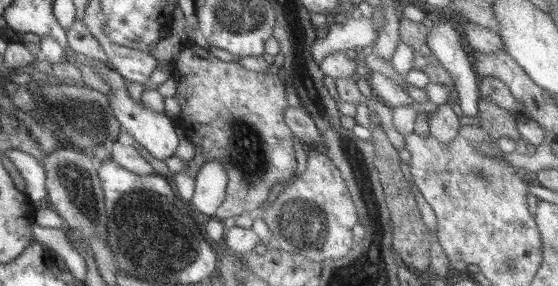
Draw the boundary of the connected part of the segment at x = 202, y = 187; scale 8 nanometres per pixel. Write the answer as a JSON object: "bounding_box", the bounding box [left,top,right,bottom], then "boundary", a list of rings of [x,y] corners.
{"bounding_box":[188,161,229,219],"boundary":[[[208,161],[200,166],[195,180],[195,192],[188,205],[202,219],[214,217],[226,197],[229,182],[226,168],[220,161]]]}

